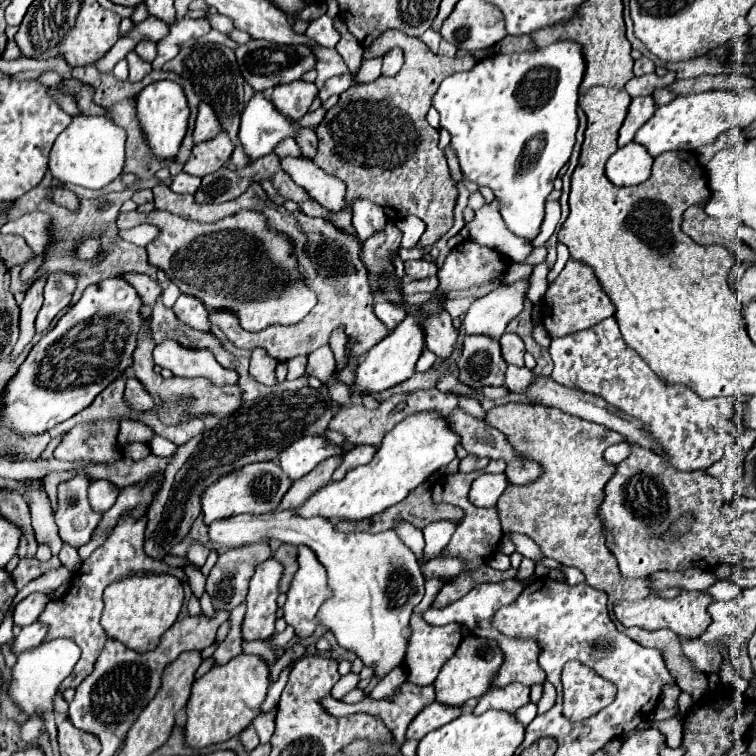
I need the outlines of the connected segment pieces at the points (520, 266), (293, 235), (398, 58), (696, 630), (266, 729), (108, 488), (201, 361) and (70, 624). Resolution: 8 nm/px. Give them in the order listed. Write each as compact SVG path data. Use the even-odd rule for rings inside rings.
M514 262L510 264L510 270L502 276L502 284L512 284L512 282L518 282L518 280L526 280L530 274L532 274L534 266L526 264L526 262Z
M158 184L152 188L154 192L154 204L158 210L168 210L184 220L194 220L194 222L218 222L222 218L234 216L240 210L254 210L260 212L264 216L268 216L268 228L282 232L288 236L288 240L292 240L292 256L296 258L296 268L298 268L298 276L300 280L318 296L318 304L312 308L312 312L304 318L304 322L298 322L294 326L288 328L280 328L280 326L272 326L260 332L248 332L240 326L238 316L228 310L228 308L218 308L218 310L210 310L210 324L216 324L226 338L236 344L238 348L246 348L246 350L254 350L254 348L264 348L272 358L276 358L278 362L286 362L298 354L308 356L310 352L314 352L316 348L328 344L328 336L334 328L338 326L346 326L346 336L356 340L356 346L352 348L352 352L356 356L366 354L374 344L378 344L384 336L390 334L388 328L384 328L384 324L376 318L374 310L372 310L372 294L370 294L370 286L368 286L368 272L360 260L362 254L362 242L358 240L356 234L348 234L342 232L340 228L332 226L330 222L326 222L324 218L310 218L306 216L302 210L294 210L288 212L282 206L276 206L274 202L270 202L260 184L252 184L242 196L222 202L222 204L198 204L194 200L194 196L188 194L176 194L172 192L166 184Z
M392 48L390 52L386 52L386 56L382 60L384 60L382 76L396 76L400 72L400 68L404 66L404 52L402 52L402 48Z
M680 590L680 594L674 596L674 598L662 598L662 596L650 594L644 600L638 600L638 602L616 602L614 614L624 626L640 626L640 628L646 628L646 630L668 628L668 630L676 632L678 636L692 640L692 638L700 638L712 622L708 612L706 612L710 602L712 602L712 598L702 594L702 592Z
M272 708L270 712L262 712L256 716L256 720L252 722L252 726L256 728L258 736L260 736L260 742L266 744L274 732L274 718L276 718L276 708Z
M92 480L88 486L88 500L94 512L104 514L110 510L118 498L118 488L108 480Z
M164 340L154 348L154 364L182 378L208 378L216 386L238 384L238 372L220 366L208 348L184 348L176 340Z
M132 510L122 512L122 516L118 520L118 526L112 530L112 534L106 538L106 542L100 548L96 548L82 562L82 566L78 568L78 572L76 572L76 576L72 580L72 586L66 592L66 596L62 596L60 600L50 600L46 604L46 608L44 608L44 612L40 614L38 620L50 626L50 632L46 636L46 640L52 640L52 638L70 638L82 650L82 656L80 656L78 664L74 666L74 670L66 678L66 682L60 686L60 690L76 688L92 672L96 658L98 658L98 654L104 648L106 632L104 632L104 628L100 624L100 616L102 616L102 610L104 610L102 592L104 592L104 588L108 584L112 584L114 580L120 580L124 576L142 574L142 572L170 572L170 574L178 576L180 580L186 580L186 574L180 568L170 568L170 566L162 564L160 560L154 560L154 558L146 556L146 552L144 552L146 522L148 522L146 514L140 516L140 518L134 518Z

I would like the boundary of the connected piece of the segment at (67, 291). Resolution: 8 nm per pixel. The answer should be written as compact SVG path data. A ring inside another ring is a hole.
M58 270L48 276L46 288L44 288L44 304L36 318L38 332L44 332L50 326L50 322L54 320L54 316L70 304L76 284L78 284L78 276L74 276L72 272L66 272L66 270Z

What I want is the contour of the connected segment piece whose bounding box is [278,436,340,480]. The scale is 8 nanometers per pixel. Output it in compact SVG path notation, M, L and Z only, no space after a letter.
M302 436L292 442L284 452L280 452L280 468L292 478L298 480L306 476L322 460L340 454L340 448L330 444L324 436Z

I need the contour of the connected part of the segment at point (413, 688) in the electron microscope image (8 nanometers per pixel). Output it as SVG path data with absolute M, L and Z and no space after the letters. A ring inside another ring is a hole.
M406 680L402 686L398 686L392 698L382 698L382 700L364 698L358 704L344 704L342 700L328 698L324 700L324 706L328 708L328 712L332 712L332 716L346 716L352 712L368 712L372 716L380 716L380 720L384 720L384 724L392 728L394 740L402 744L404 732L412 722L412 718L432 702L434 702L434 686L418 686Z

